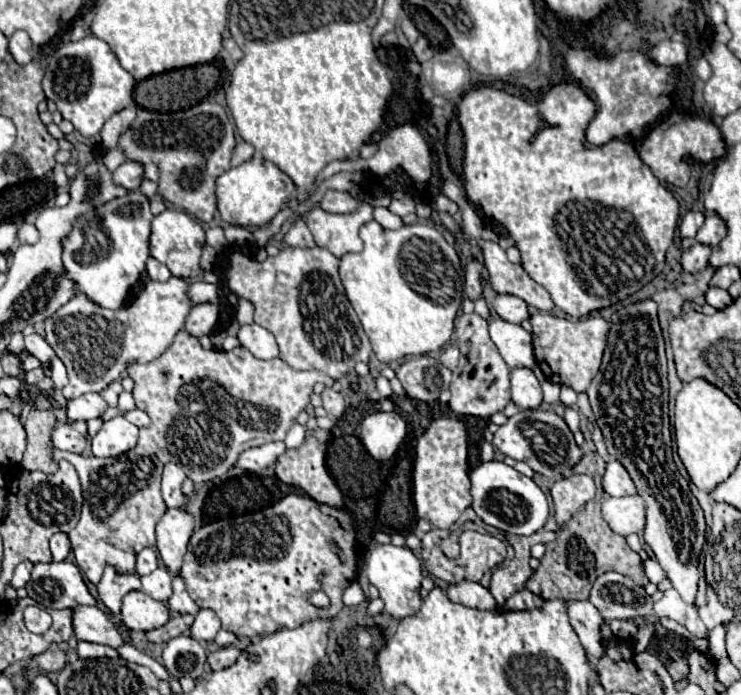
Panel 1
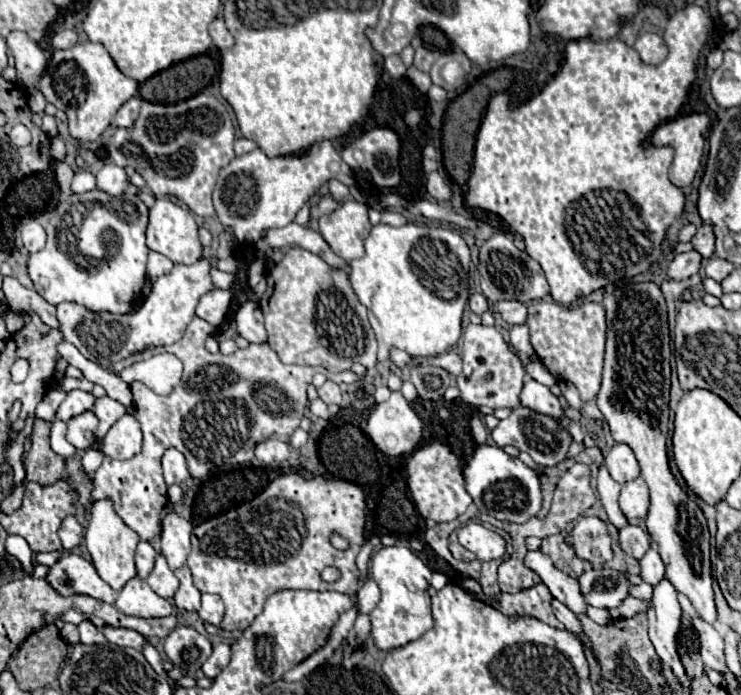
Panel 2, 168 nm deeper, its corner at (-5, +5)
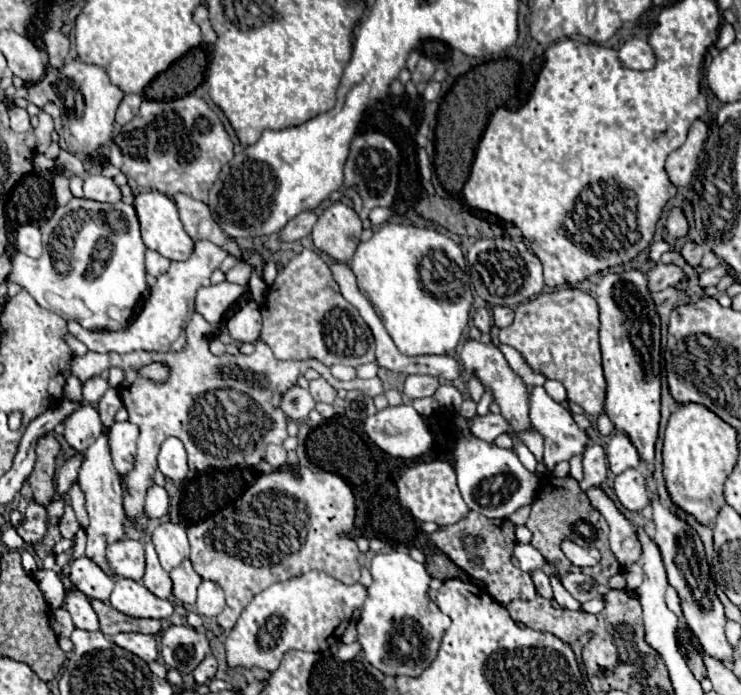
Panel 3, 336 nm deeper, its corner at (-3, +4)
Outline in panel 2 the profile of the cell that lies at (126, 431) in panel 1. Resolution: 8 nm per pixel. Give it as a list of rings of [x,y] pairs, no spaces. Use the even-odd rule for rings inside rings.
[[[123,415],[105,435],[103,453],[113,459],[131,459],[141,451],[141,429],[135,417]]]

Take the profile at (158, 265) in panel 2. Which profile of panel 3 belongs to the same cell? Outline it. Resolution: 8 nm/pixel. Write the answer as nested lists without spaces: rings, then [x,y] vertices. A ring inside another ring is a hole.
[[[147,250],[147,254],[145,254],[145,268],[147,268],[147,274],[149,274],[149,276],[157,278],[157,276],[161,276],[163,272],[167,272],[169,260],[163,258],[163,256],[159,256],[159,254],[153,252],[153,250]]]

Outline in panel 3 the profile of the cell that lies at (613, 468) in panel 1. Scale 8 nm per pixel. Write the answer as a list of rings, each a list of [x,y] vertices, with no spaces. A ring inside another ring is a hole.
[[[613,434],[611,442],[607,444],[607,458],[609,458],[609,468],[613,474],[621,474],[627,468],[637,468],[639,466],[639,454],[631,440],[623,434]]]

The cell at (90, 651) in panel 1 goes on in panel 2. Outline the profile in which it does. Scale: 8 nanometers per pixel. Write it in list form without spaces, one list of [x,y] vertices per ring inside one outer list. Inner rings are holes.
[[[81,621],[77,629],[79,629],[79,635],[81,635],[81,643],[87,643],[87,645],[103,643],[103,635],[101,635],[101,631],[93,623]]]

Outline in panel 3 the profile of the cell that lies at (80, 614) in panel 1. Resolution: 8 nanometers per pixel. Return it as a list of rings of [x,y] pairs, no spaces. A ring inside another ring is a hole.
[[[115,634],[111,638],[117,646],[133,652],[135,656],[143,658],[145,662],[153,662],[157,660],[157,646],[155,646],[155,638],[147,636],[147,634]]]

